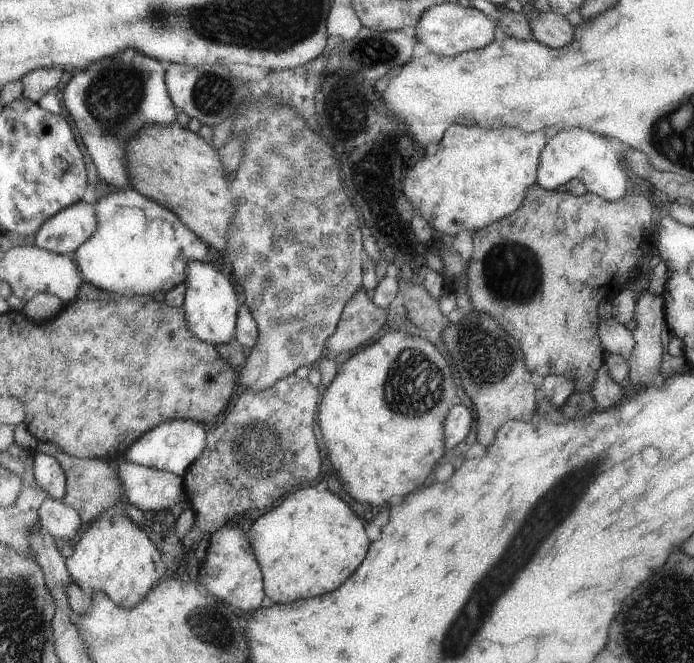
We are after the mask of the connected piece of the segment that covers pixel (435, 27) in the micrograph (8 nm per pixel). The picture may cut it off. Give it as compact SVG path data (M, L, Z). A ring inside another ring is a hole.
M458 1L443 2L427 10L414 28L419 38L419 52L432 51L448 57L464 51L473 51L494 41L495 22L476 7L465 7Z

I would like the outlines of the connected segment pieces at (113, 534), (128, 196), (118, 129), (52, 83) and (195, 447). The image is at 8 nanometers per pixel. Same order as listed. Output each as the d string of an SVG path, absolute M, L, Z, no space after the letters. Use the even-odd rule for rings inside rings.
M124 494L121 499L107 508L90 527L84 530L80 541L74 545L74 553L66 559L71 571L72 582L77 583L82 590L90 588L95 592L106 593L115 603L125 609L134 608L152 590L152 586L160 580L160 576L166 572L166 564L160 558L160 552L152 544L152 540L146 536L146 532L128 516L125 507L128 505Z
M136 189L118 190L101 196L96 204L98 226L95 234L75 250L75 263L79 267L83 282L89 282L98 289L122 296L152 295L166 292L187 280L188 261L214 262L210 246L198 235L184 226L175 211L168 210L140 194Z
M127 48L74 72L61 95L100 178L116 188L124 188L131 181L125 166L127 140L144 125L167 125L176 118L164 74L167 70L162 68L162 61Z
M37 68L28 72L21 78L23 84L23 96L32 102L39 103L46 94L56 90L64 69L56 68Z
M194 419L168 420L160 426L156 426L154 430L148 430L148 434L144 434L144 438L140 438L132 444L124 454L124 459L182 477L207 448L208 432L204 425L203 422Z

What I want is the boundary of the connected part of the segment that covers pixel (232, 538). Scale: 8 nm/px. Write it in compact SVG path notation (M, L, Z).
M222 525L214 533L214 536L209 536L209 547L201 570L198 566L200 582L206 592L215 594L222 602L227 602L241 614L247 615L258 609L267 595L264 594L266 584L262 584L262 567L244 532Z

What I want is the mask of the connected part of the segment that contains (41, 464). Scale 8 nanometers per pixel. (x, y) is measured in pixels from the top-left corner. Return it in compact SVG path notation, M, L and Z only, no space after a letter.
M46 452L35 454L35 477L48 496L62 499L67 492L67 475L63 465L54 455Z

